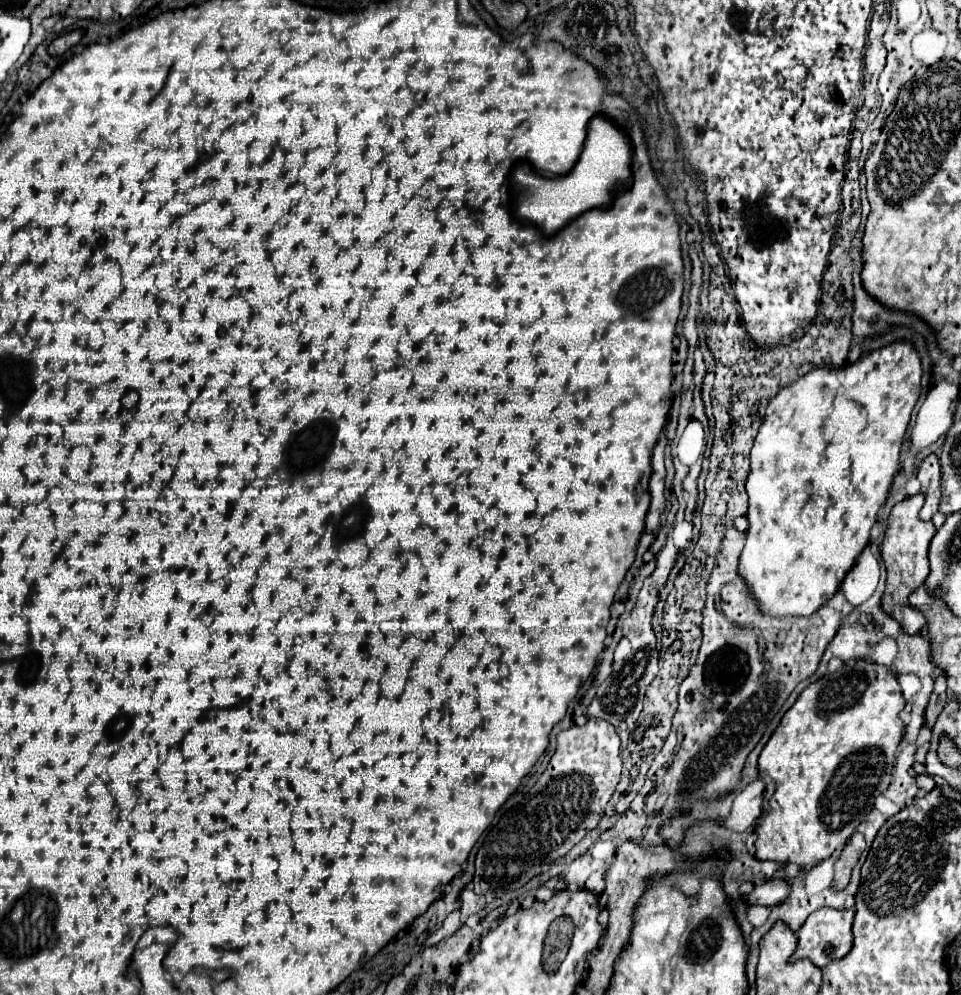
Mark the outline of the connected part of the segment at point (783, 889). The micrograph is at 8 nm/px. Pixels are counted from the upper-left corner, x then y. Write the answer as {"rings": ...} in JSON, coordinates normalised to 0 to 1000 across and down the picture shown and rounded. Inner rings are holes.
{"rings":[[[803,882],[795,886],[793,890],[785,890],[785,894],[776,901],[778,909],[789,909],[789,911],[807,911],[812,909],[818,901],[822,898],[822,890],[816,884]]]}

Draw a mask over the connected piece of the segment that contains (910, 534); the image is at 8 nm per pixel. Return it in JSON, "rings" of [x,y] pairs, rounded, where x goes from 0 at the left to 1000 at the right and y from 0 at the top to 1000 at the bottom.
{"rings":[[[959,496],[941,501],[939,505],[934,505],[924,519],[922,539],[916,547],[916,559],[924,573],[922,593],[918,597],[918,611],[939,629],[943,637],[955,637],[961,631],[961,621],[959,617],[953,617],[953,613],[945,609],[945,599],[953,591],[957,591],[961,587],[961,581],[966,579],[966,549],[968,549],[970,539],[974,537],[974,531],[970,525],[959,525],[955,521],[959,507],[961,507]]]}

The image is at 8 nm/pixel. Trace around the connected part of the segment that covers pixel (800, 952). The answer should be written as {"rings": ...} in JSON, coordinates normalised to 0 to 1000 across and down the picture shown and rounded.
{"rings":[[[868,913],[849,915],[830,935],[830,953],[824,959],[822,967],[841,963],[847,971],[857,973],[866,965],[878,963],[887,955],[887,927],[889,927],[889,915],[868,915]]]}

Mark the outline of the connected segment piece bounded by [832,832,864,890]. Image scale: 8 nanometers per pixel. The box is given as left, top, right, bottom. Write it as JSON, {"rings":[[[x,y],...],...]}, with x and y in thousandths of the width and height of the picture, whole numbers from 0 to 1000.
{"rings":[[[889,836],[868,868],[868,884],[866,884],[868,894],[878,894],[882,890],[884,880],[887,880],[887,872],[891,870],[897,854],[899,854],[899,838]]]}

